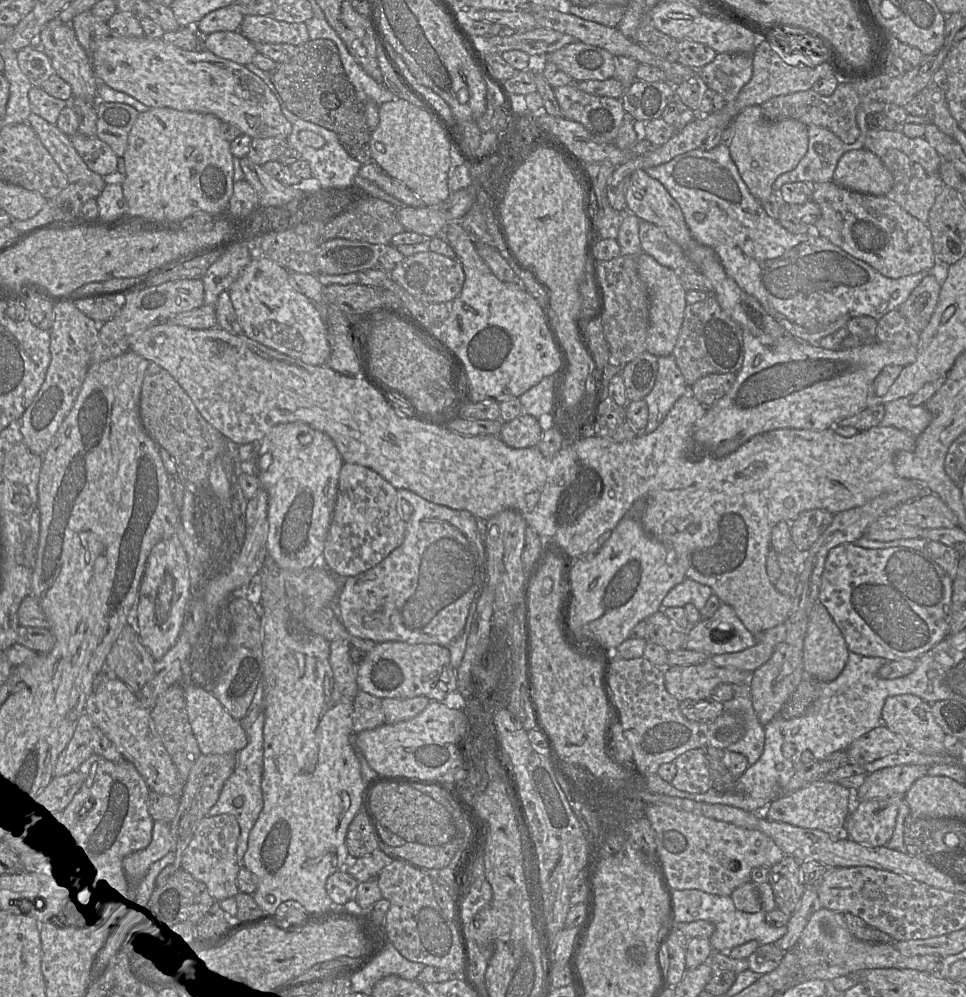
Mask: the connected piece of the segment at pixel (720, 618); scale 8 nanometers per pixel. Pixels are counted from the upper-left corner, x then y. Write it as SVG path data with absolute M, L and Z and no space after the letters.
M722 603L711 617L690 626L683 648L714 656L740 652L756 643L757 637L745 627L734 609Z

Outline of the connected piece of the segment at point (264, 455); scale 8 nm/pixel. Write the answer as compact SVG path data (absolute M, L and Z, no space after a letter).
M302 422L274 426L256 446L256 474L268 493L267 553L280 569L302 571L322 559L343 464L333 440Z

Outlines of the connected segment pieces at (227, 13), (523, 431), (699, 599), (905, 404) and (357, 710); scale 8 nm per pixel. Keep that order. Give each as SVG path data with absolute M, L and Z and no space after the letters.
M235 3L214 10L204 16L194 27L200 36L207 36L220 31L237 31L243 21L244 14Z
M521 413L515 419L503 422L498 436L513 448L537 447L545 428L545 423L540 423L534 416Z
M686 578L666 594L661 609L693 604L700 611L712 594L713 590L709 586Z
M909 397L888 402L884 408L885 414L880 426L907 430L914 436L920 435L932 420L925 405L912 406Z
M360 690L353 703L354 734L377 728L384 723L385 715L381 699Z

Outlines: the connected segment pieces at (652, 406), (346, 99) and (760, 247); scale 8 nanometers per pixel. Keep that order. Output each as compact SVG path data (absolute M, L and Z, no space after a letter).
M662 356L658 357L658 370L655 380L655 384L651 392L644 398L645 402L648 405L648 422L644 432L639 433L651 433L657 429L657 427L664 421L667 414L674 406L676 401L683 395L689 393L690 387L686 384L683 374L681 373L680 368L678 367L676 360L671 356Z
M313 39L297 46L297 54L289 62L277 64L269 72L269 75L276 91L293 114L333 131L346 152L361 164L372 161L370 154L371 130L366 122L364 103L357 97L356 91L344 71L338 48L332 40Z
M720 143L715 148L708 151L702 148L688 151L674 157L667 163L649 167L645 171L649 176L658 180L666 188L671 197L678 203L693 238L697 242L712 248L716 252L727 275L730 276L746 293L755 297L765 311L786 330L787 334L800 339L805 343L817 344L822 338L836 332L842 327L846 327L847 322L854 317L871 316L872 318L879 320L886 313L896 309L899 310L900 305L908 299L911 292L919 285L923 278L931 274L932 269L923 270L916 274L897 279L888 278L876 271L866 262L851 256L843 249L821 236L815 234L790 233L778 222L778 220L771 218L765 212L761 203L750 193L739 174L737 166L731 158L729 147L725 144Z

